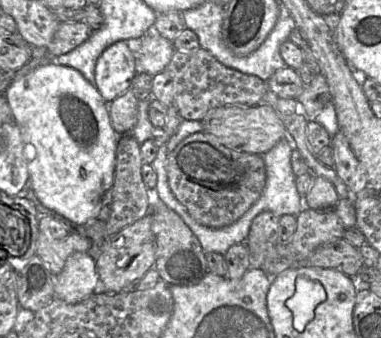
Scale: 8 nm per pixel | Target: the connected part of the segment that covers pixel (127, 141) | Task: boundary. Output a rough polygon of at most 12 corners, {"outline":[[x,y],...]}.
{"outline":[[118,135],[107,237],[150,214],[140,146]]}

